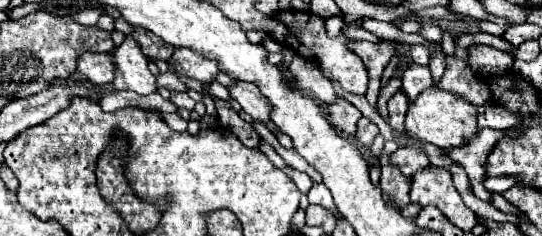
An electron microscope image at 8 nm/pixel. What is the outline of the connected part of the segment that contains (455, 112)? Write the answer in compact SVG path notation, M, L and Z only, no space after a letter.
M428 88L422 92L408 108L406 120L404 120L406 134L422 140L436 144L438 148L454 148L454 146L464 146L470 142L472 136L476 136L476 108L462 100L460 96L454 96L444 90Z

